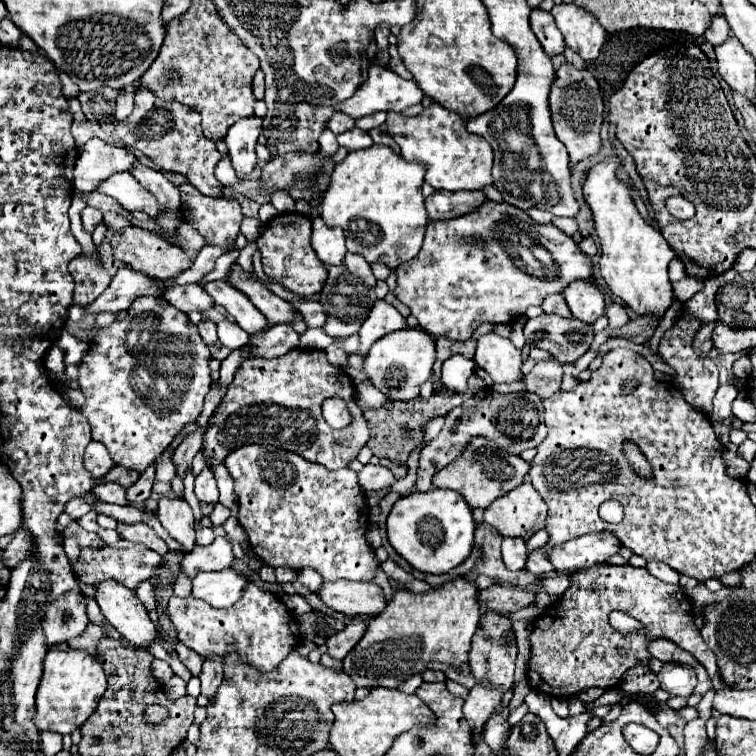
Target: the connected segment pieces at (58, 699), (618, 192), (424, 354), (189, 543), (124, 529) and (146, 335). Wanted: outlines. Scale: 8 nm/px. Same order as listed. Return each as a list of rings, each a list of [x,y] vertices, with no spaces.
[[[50,650],[44,658],[44,672],[40,678],[40,686],[36,692],[36,728],[72,734],[78,730],[94,712],[102,694],[106,692],[106,674],[96,658],[82,650]]]
[[[612,148],[612,154],[606,156],[600,164],[596,164],[590,172],[588,178],[584,182],[582,194],[586,204],[590,206],[592,218],[594,218],[594,230],[596,236],[600,240],[600,274],[606,280],[608,288],[612,290],[612,294],[616,294],[618,298],[622,298],[622,302],[626,306],[630,306],[636,314],[654,314],[654,316],[662,316],[670,304],[672,304],[672,286],[668,280],[668,262],[676,256],[674,250],[670,248],[670,244],[664,240],[664,236],[652,228],[636,210],[634,204],[634,186],[630,182],[622,182],[618,178],[618,168],[622,166],[622,156]]]
[[[402,328],[382,336],[382,340],[378,340],[370,348],[370,352],[363,358],[363,369],[348,367],[345,371],[354,383],[372,380],[372,384],[392,400],[412,400],[418,396],[420,386],[432,376],[434,362],[436,362],[436,340],[424,330]]]
[[[160,498],[158,500],[158,518],[166,532],[182,546],[182,550],[190,552],[196,546],[194,540],[194,516],[192,508],[184,498]]]
[[[120,522],[118,524],[118,534],[128,542],[144,544],[146,548],[158,552],[160,556],[164,556],[168,552],[166,542],[152,528],[146,528],[146,524],[122,524]]]
[[[160,297],[136,298],[128,308],[128,318],[120,324],[110,324],[108,328],[100,330],[100,336],[94,340],[88,354],[82,358],[82,364],[78,366],[80,390],[86,398],[80,414],[92,428],[92,440],[102,442],[118,466],[144,472],[146,466],[164,452],[180,428],[202,412],[202,404],[212,382],[208,360],[210,350],[200,340],[196,326],[186,314],[172,308]]]

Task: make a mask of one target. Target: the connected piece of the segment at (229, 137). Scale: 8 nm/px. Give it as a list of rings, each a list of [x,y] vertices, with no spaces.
[[[248,116],[238,120],[236,124],[230,126],[226,134],[226,144],[228,144],[228,154],[232,158],[232,166],[236,174],[242,178],[246,176],[254,166],[256,166],[256,140],[262,130],[262,120],[258,116]]]

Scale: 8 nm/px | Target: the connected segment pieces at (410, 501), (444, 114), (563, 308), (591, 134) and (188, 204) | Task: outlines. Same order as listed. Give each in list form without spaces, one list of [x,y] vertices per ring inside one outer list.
[[[428,490],[414,492],[400,498],[388,516],[388,540],[408,564],[420,572],[446,574],[448,570],[462,564],[474,548],[476,522],[472,510],[454,490]]]
[[[432,102],[418,116],[406,118],[398,112],[388,112],[386,118],[388,134],[402,150],[402,158],[408,162],[420,162],[426,166],[424,180],[434,186],[434,190],[480,190],[492,184],[492,164],[494,154],[490,144],[466,130],[466,118],[458,112],[450,112],[438,102]]]
[[[562,294],[546,296],[542,308],[544,308],[544,312],[552,312],[552,314],[558,314],[562,318],[570,318],[572,316],[572,312],[570,312],[570,308],[568,308],[568,304],[566,304],[566,300],[564,300]]]
[[[564,62],[556,70],[556,78],[550,88],[550,112],[556,136],[568,148],[572,164],[600,150],[600,126],[604,122],[604,102],[596,78],[586,68],[576,68],[570,62]]]
[[[190,182],[180,186],[180,194],[182,194],[182,218],[184,218],[184,222],[188,222],[192,228],[196,228],[202,234],[202,238],[206,240],[206,244],[220,246],[220,248],[224,248],[224,252],[230,252],[234,248],[236,236],[240,232],[240,222],[242,222],[240,202],[234,198],[204,196]]]

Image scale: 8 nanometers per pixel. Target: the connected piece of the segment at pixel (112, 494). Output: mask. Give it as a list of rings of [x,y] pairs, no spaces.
[[[118,484],[94,486],[94,492],[96,492],[96,498],[102,498],[106,502],[112,502],[112,504],[128,504],[126,490],[122,486],[118,486]]]

